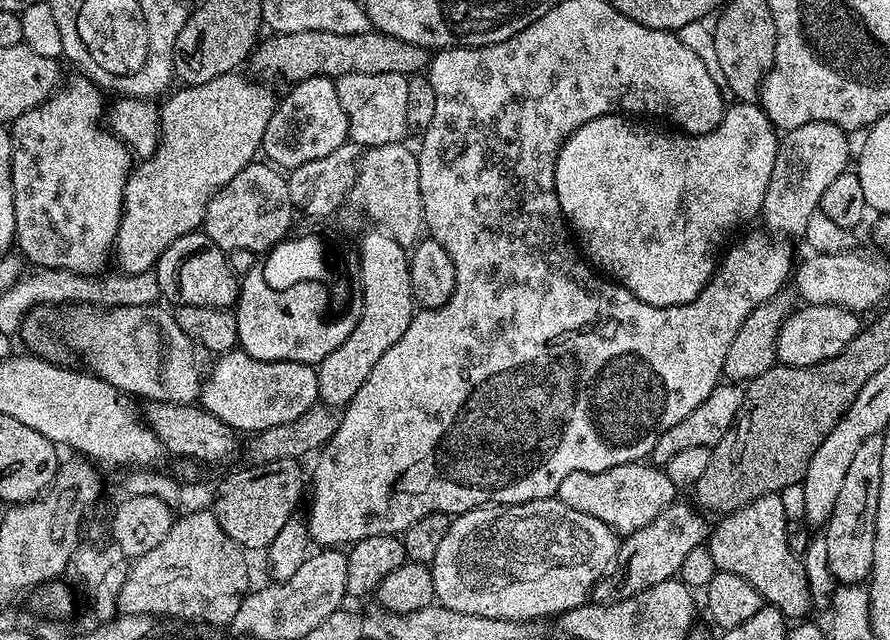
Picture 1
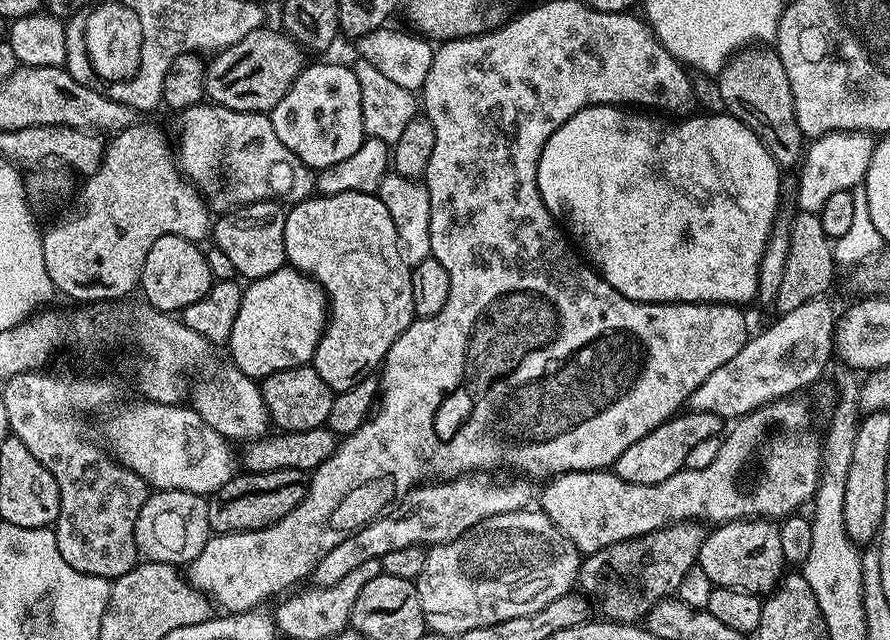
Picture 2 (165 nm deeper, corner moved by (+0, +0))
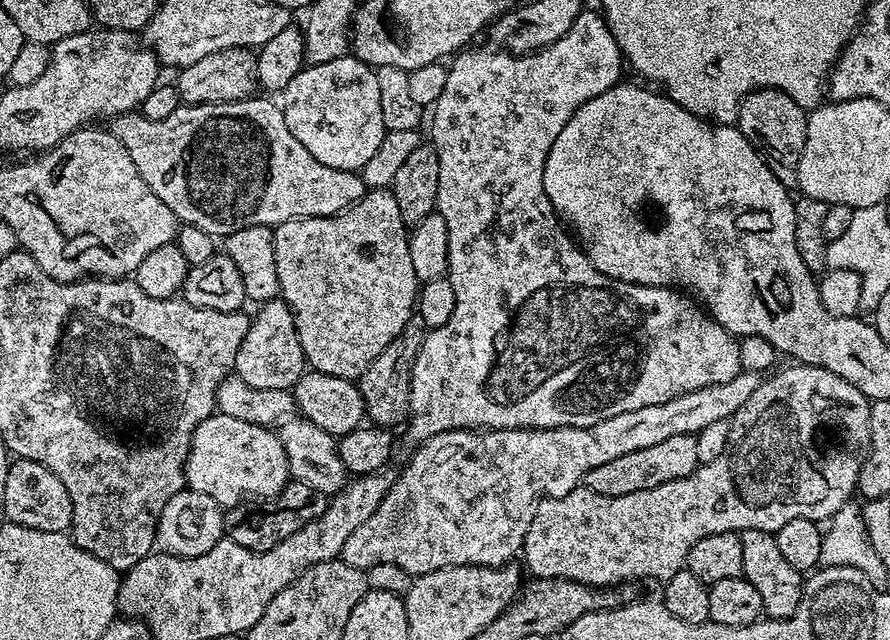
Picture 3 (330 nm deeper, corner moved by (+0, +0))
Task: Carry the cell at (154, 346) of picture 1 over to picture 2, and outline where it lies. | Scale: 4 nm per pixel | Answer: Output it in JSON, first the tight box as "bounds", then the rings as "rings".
{"bounds":[190,366,269,442],"rings":[[[228,366],[221,380],[200,380],[190,388],[190,407],[206,422],[214,426],[229,442],[247,442],[269,435],[268,407],[260,394],[259,383],[253,377],[242,374],[235,366]]]}

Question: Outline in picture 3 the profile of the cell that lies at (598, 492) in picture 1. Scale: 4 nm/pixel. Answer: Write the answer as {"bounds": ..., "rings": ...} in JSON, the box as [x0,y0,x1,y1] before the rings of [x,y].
{"bounds":[522,363,870,588],"rings":[[[793,363],[793,368],[781,367],[773,371],[769,378],[761,379],[760,384],[746,398],[745,404],[740,407],[732,416],[730,421],[730,438],[728,439],[728,449],[714,462],[701,464],[686,478],[678,478],[674,482],[662,482],[662,486],[654,486],[654,490],[637,490],[634,494],[618,494],[617,496],[607,496],[606,494],[594,494],[594,490],[583,486],[575,488],[570,494],[565,496],[550,496],[543,500],[536,508],[534,518],[530,522],[530,530],[526,530],[524,547],[522,549],[523,567],[532,571],[533,577],[549,580],[550,578],[562,578],[563,580],[573,580],[579,584],[588,584],[591,588],[607,588],[609,586],[619,586],[625,582],[637,582],[645,576],[648,580],[663,582],[669,580],[685,567],[688,563],[688,555],[694,546],[694,542],[702,542],[710,534],[722,534],[723,532],[735,532],[737,534],[746,530],[762,530],[775,534],[786,526],[786,522],[791,522],[793,518],[810,518],[811,520],[828,520],[836,511],[853,499],[857,491],[856,483],[860,473],[860,462],[866,451],[868,442],[868,427],[870,426],[870,401],[867,396],[858,390],[846,378],[838,378],[838,374],[830,374],[830,370],[819,368],[813,364]]]}

